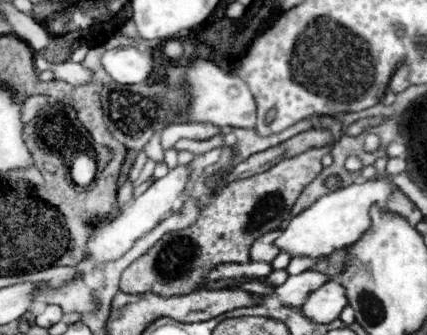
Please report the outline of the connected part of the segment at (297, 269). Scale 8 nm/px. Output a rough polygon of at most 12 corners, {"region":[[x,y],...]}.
{"region":[[309,257],[291,259],[285,271],[289,275],[311,269],[315,259]]}

